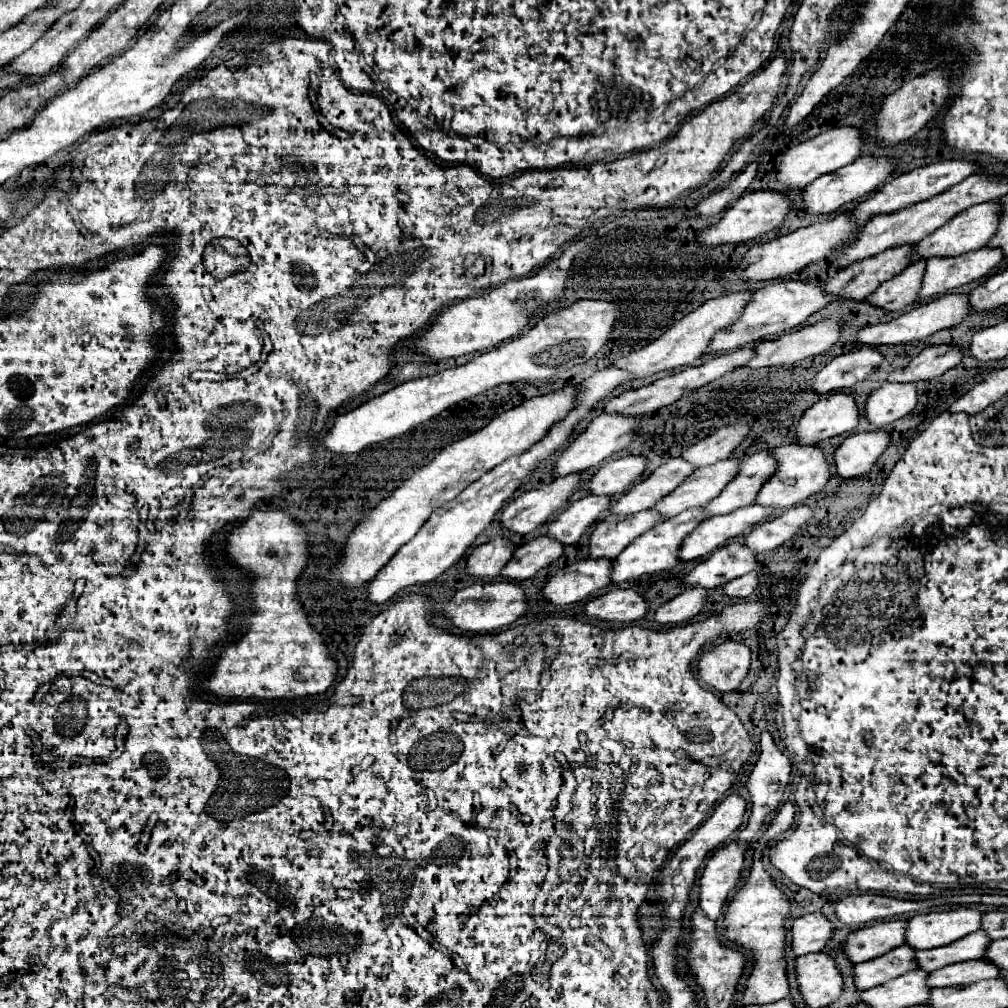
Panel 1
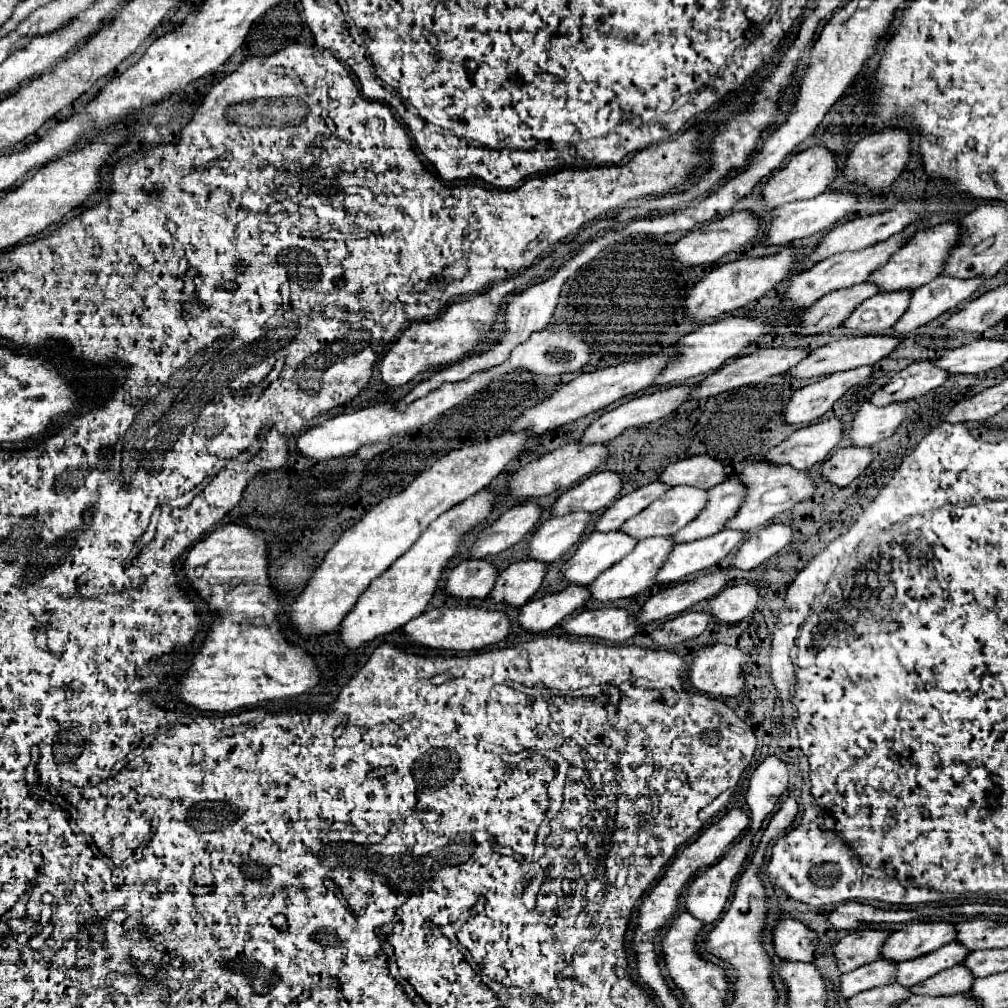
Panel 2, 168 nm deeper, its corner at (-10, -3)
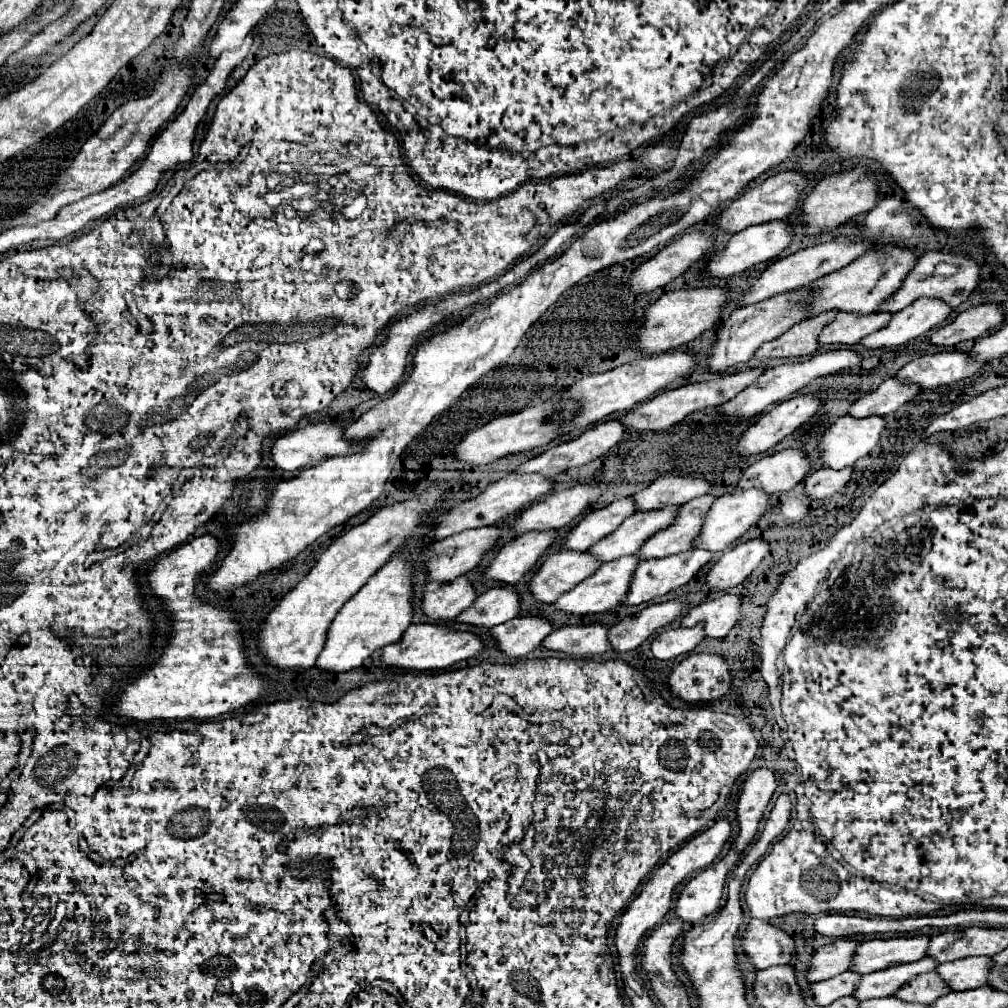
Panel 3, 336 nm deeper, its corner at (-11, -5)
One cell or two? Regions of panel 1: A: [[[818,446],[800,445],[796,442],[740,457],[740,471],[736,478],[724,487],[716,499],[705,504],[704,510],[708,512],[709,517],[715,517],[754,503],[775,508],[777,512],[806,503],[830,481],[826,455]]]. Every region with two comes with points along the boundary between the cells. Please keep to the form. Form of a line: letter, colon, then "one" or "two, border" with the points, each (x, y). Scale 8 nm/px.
A: two, border (773, 449), (778, 465), (775, 473), (759, 489), (754, 502)

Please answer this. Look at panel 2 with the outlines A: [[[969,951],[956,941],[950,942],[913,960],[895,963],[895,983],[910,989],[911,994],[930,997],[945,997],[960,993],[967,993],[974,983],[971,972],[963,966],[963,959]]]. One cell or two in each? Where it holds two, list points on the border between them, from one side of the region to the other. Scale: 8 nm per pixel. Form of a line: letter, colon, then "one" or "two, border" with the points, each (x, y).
A: two, border (961, 963), (934, 973), (910, 989)

